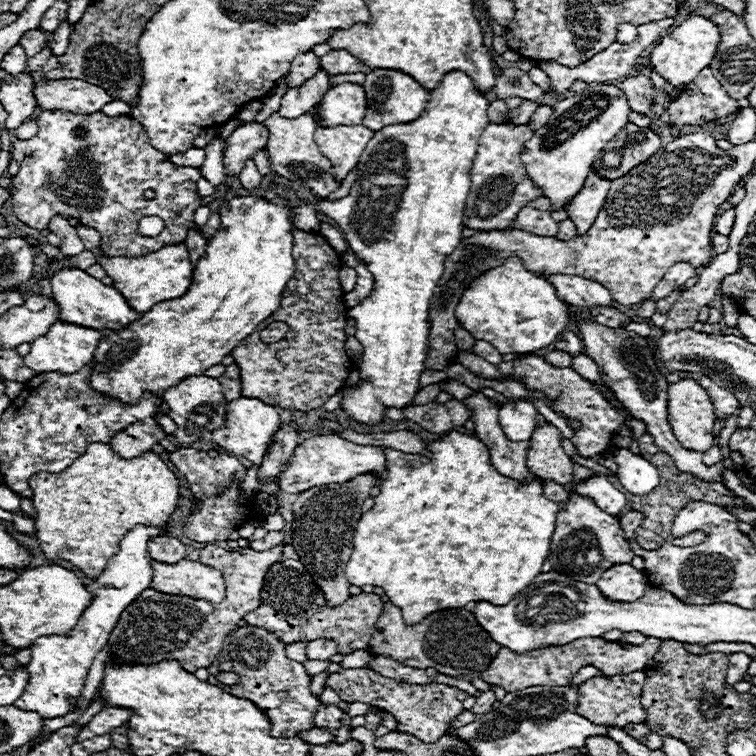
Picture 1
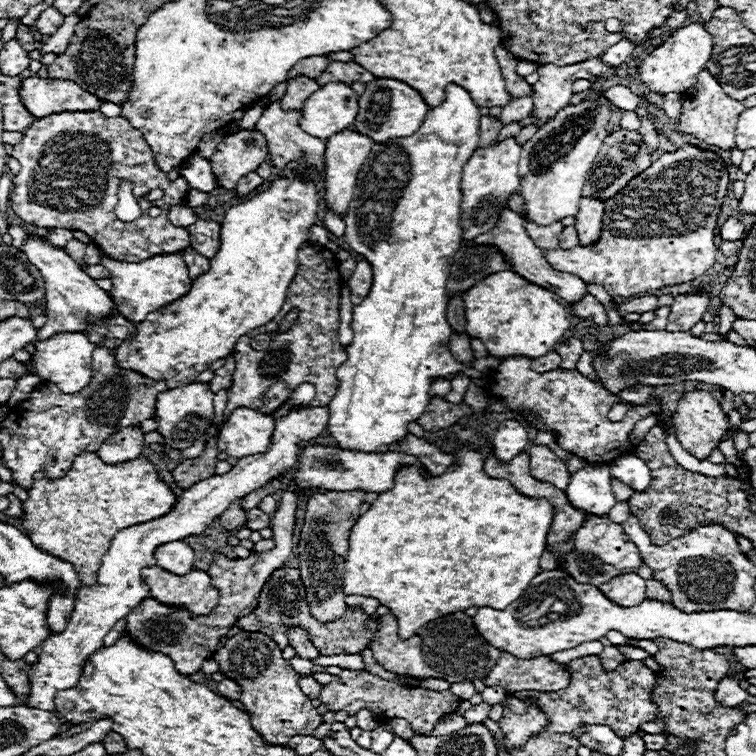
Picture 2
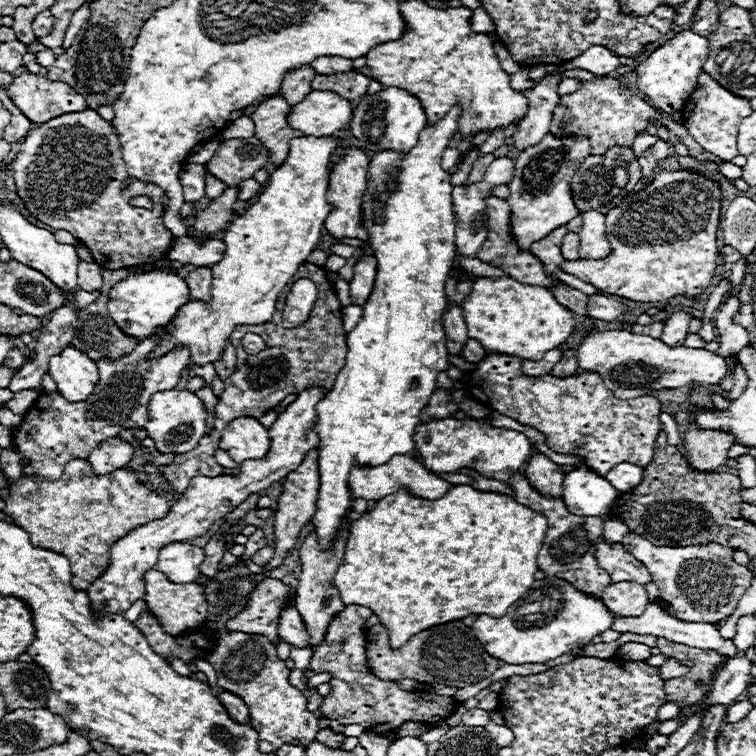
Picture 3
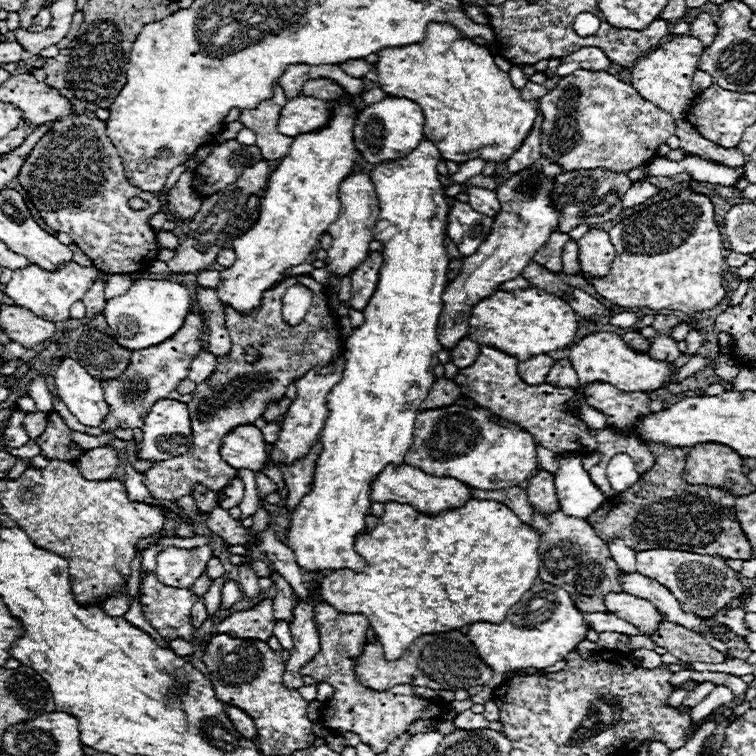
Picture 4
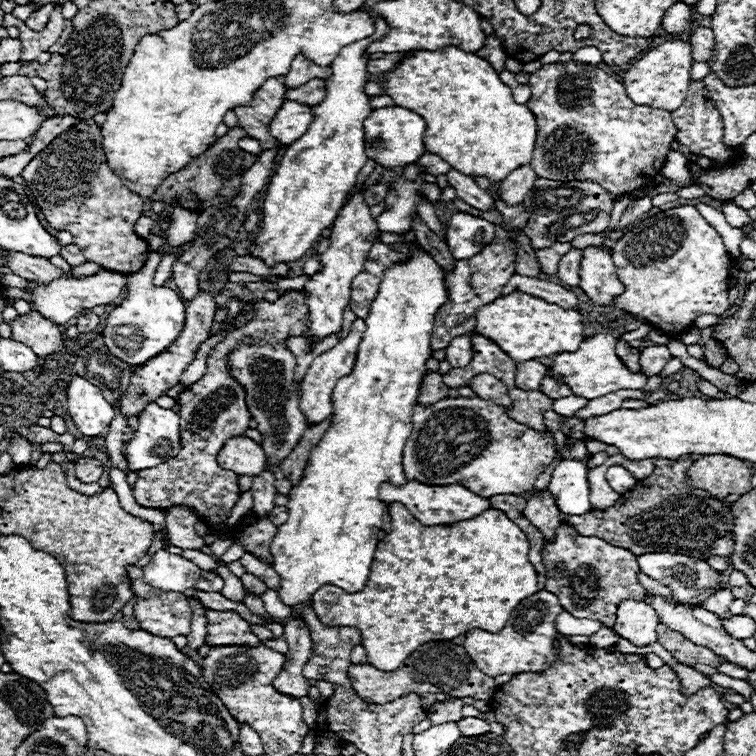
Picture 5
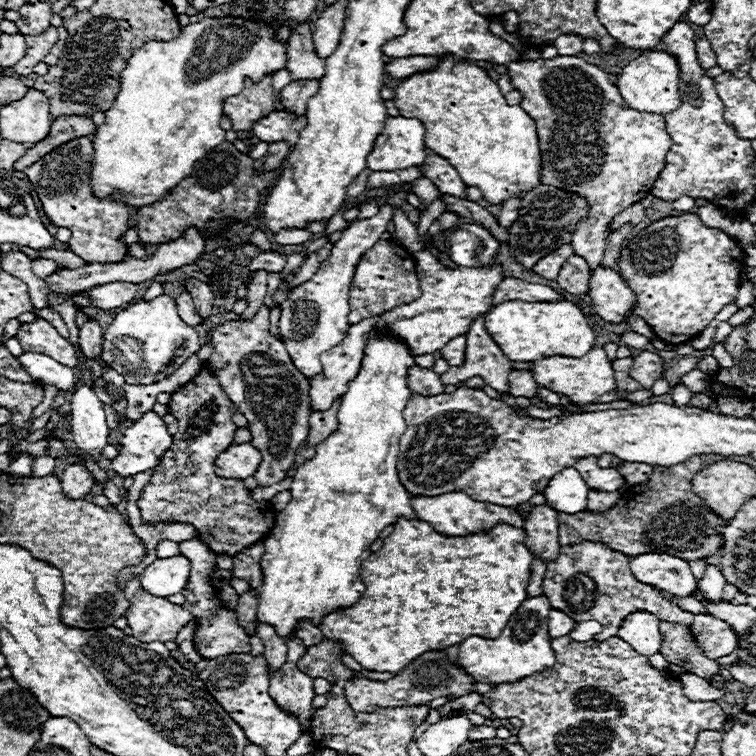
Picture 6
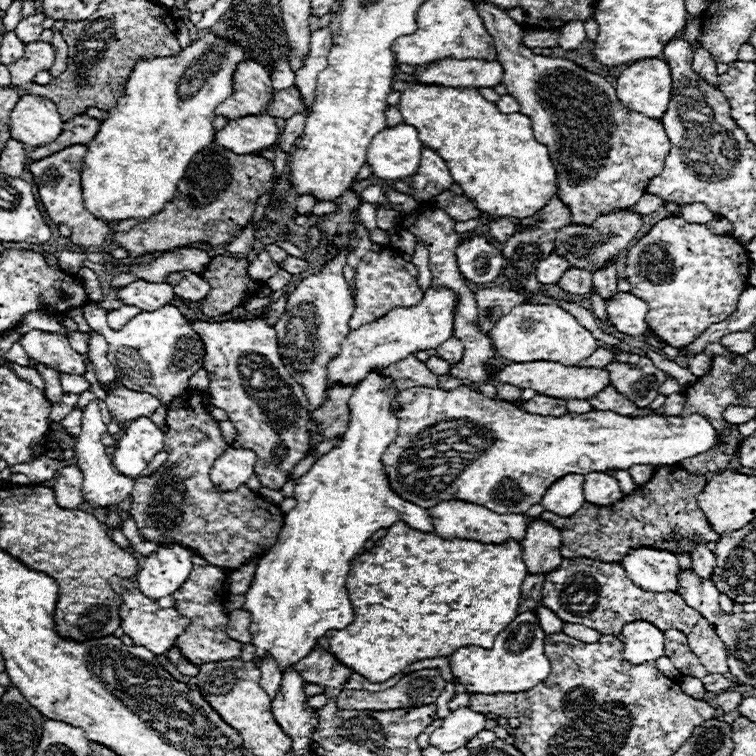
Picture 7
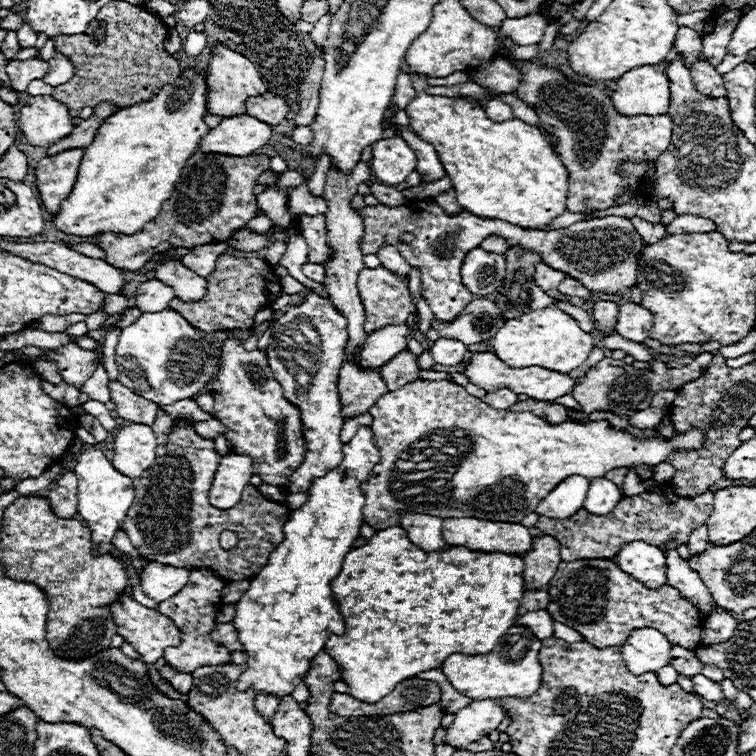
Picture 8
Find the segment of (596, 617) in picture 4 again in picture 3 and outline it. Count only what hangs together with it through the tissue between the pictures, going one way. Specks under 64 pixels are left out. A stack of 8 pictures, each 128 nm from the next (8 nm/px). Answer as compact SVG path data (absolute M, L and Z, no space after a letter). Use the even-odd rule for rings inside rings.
M648 604L646 612L638 618L622 618L622 616L614 616L612 622L612 630L624 634L624 632L632 632L632 634L652 634L652 636L662 636L668 638L672 642L680 642L680 644L688 644L692 648L704 648L704 650L718 650L720 654L726 654L728 658L734 656L736 646L732 640L722 640L720 632L712 626L712 624L696 624L696 622L680 622L676 618L672 618L666 610L662 610L658 604Z

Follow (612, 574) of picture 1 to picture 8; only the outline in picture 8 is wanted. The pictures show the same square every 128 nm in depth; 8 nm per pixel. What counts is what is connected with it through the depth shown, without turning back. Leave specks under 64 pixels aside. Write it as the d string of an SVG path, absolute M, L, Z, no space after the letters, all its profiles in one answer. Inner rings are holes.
M640 628L622 646L622 656L626 668L636 676L658 672L670 664L670 642L654 628Z

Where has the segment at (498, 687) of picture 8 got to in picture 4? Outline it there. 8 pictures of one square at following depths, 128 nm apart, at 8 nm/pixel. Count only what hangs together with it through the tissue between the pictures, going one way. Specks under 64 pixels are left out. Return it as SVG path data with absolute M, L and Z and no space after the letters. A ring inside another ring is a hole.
M540 584L540 592L548 594L548 604L544 608L540 608L544 612L544 616L548 618L546 622L534 624L530 628L514 626L508 620L504 620L502 624L484 624L484 622L480 622L480 624L470 626L466 636L476 646L478 654L488 664L488 668L492 668L492 672L494 672L492 680L494 682L496 680L502 682L510 670L550 668L558 660L564 660L568 652L576 650L578 642L588 632L588 626L584 624L584 614L576 610L576 606L572 604L568 592L564 592L562 588L556 588L552 584Z

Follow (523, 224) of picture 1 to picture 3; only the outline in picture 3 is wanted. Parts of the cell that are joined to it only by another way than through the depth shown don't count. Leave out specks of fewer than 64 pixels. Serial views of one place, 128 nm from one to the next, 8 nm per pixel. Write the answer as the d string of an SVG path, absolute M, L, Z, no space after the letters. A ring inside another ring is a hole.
M560 226L560 228L552 230L544 240L540 240L538 244L532 244L532 254L544 264L546 272L556 276L564 284L568 284L568 286L572 286L576 290L582 290L584 294L596 294L598 290L594 286L590 286L588 282L582 282L582 280L578 280L578 278L574 278L574 276L560 270L560 264L564 262L564 258L560 254L560 244L562 244L566 234L568 234L566 226Z

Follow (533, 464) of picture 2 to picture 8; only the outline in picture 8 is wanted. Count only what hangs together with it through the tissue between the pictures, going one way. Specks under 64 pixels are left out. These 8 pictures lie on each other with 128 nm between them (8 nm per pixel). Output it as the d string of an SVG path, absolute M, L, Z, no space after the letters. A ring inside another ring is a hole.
M552 536L534 538L532 552L524 556L524 588L546 590L560 562L560 544Z

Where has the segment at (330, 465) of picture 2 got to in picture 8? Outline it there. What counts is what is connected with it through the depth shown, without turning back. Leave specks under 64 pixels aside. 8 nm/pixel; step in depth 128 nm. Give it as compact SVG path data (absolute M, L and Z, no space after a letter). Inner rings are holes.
M476 518L444 520L444 540L472 552L504 552L524 556L532 550L532 534L522 524Z

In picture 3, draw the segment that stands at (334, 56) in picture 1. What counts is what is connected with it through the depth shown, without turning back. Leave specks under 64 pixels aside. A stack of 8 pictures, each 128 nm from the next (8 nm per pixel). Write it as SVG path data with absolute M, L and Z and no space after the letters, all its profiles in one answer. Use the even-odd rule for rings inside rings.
M344 72L344 74L330 74L330 76L318 74L310 86L312 90L324 90L324 92L330 90L350 102L356 102L360 96L366 94L368 84L370 84L368 76L358 72Z

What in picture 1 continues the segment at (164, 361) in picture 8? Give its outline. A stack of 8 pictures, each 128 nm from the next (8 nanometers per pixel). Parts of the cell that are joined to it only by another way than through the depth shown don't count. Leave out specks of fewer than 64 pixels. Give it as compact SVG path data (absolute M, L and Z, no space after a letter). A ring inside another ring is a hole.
M78 226L76 232L84 240L86 250L96 254L96 262L112 278L112 282L114 282L112 286L126 298L128 306L132 306L132 310L138 314L146 314L154 304L158 304L162 300L172 300L172 298L186 294L186 290L192 284L192 264L190 264L188 250L184 244L166 246L158 252L146 254L144 258L142 256L140 258L110 258L98 250L98 232L96 230Z

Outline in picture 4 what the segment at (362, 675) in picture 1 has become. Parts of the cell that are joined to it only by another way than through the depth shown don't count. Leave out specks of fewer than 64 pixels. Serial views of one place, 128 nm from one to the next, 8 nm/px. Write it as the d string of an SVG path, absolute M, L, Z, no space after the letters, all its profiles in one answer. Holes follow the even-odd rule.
M316 604L314 608L314 620L316 620L316 628L318 628L318 634L320 634L320 652L302 668L302 676L312 676L314 680L320 680L320 682L328 682L334 686L334 696L332 700L328 700L324 704L326 710L320 712L320 722L328 728L328 730L334 730L338 734L346 734L346 732L354 732L360 736L360 742L368 744L372 752L376 754L382 754L386 752L386 748L404 732L408 732L408 726L416 720L432 720L436 716L440 716L442 712L442 704L438 704L436 700L424 700L420 696L414 694L412 686L408 684L400 684L392 690L386 690L386 692L372 692L370 688L364 688L362 684L356 682L356 676L354 676L354 660L360 656L364 644L366 644L366 630L368 630L368 620L364 618L364 614L338 614L332 606L328 604Z

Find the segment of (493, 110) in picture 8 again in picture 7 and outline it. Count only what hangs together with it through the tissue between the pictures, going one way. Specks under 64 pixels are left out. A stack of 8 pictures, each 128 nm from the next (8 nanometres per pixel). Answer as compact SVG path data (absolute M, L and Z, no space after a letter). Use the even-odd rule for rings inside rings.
M502 96L502 98L496 102L496 108L498 108L500 112L506 112L506 114L520 112L520 104L518 104L512 96Z

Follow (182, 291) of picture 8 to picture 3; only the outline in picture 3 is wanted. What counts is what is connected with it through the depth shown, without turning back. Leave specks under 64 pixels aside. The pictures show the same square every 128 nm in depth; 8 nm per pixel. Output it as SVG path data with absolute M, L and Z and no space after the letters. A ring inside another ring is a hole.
M152 336L148 340L142 340L142 342L136 344L132 354L122 356L116 362L96 362L98 370L100 370L100 380L96 384L96 392L84 404L72 404L72 402L64 400L60 394L42 394L40 398L36 398L32 408L24 416L26 418L24 424L20 428L14 428L14 432L12 432L12 440L18 448L18 452L22 454L22 458L30 460L30 464L24 468L24 474L40 474L44 478L58 480L62 476L62 470L64 470L66 462L70 462L74 458L86 458L102 440L114 438L120 432L118 426L122 426L122 428L142 428L148 422L148 402L150 402L150 398L156 392L174 390L176 384L182 378L182 372L190 364L190 350L186 346L180 346L180 344L174 350L170 350L166 356L148 360L148 354L156 348L156 344L160 340L162 340L162 336Z

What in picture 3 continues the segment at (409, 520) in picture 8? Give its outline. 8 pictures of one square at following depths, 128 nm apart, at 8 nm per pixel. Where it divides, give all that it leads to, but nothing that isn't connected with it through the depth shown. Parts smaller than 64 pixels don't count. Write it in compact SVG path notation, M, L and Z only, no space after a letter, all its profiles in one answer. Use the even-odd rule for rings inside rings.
M452 108L440 122L426 126L418 136L416 148L408 154L378 152L368 166L368 192L364 196L362 212L364 226L370 234L368 246L378 260L378 276L368 302L362 306L362 318L346 334L346 364L338 372L334 388L326 398L316 404L318 410L318 472L320 490L316 500L316 512L312 516L312 528L318 536L318 548L330 550L340 530L340 520L348 516L354 504L354 496L348 488L348 476L354 466L380 466L392 456L410 454L416 446L414 428L420 424L420 410L428 404L436 390L436 374L448 370L446 334L442 328L442 312L446 308L444 284L450 268L454 266L454 212L452 212L452 186L450 174L440 168L442 152L458 130L460 108Z

